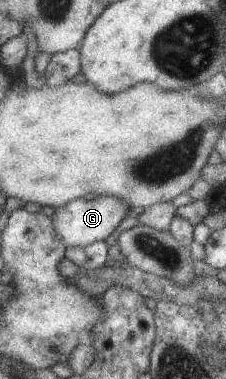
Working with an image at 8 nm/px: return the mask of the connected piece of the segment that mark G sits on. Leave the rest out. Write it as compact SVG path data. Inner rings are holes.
M110 196L83 197L68 202L68 205L56 207L54 215L50 218L54 220L54 230L66 248L86 247L107 239L125 219L128 209L119 199Z

